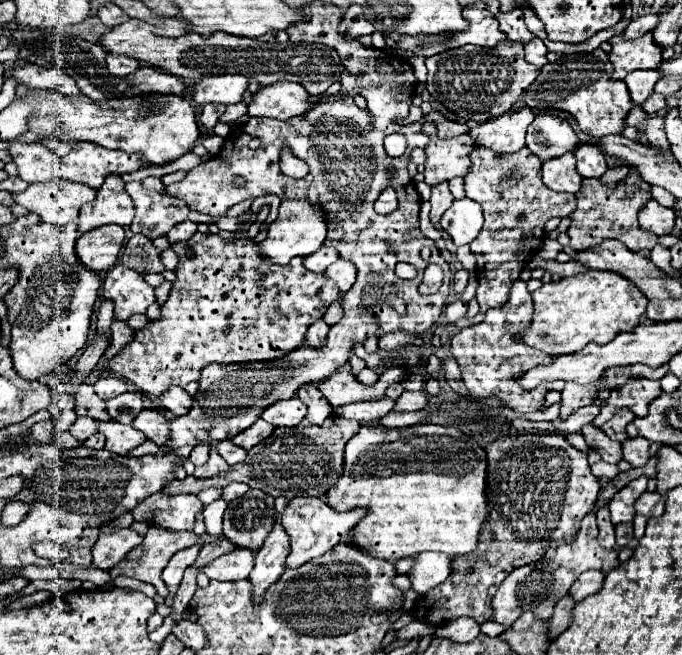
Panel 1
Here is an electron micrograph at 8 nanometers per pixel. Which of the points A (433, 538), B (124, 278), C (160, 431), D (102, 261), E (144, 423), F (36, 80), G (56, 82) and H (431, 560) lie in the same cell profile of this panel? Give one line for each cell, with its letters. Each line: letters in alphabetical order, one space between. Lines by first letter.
A
B
C E
D
F G
H

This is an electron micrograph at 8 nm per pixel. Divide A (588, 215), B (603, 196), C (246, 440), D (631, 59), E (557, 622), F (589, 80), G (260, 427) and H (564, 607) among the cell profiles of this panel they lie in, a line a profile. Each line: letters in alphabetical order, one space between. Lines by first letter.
A B
C G
D
E H
F

